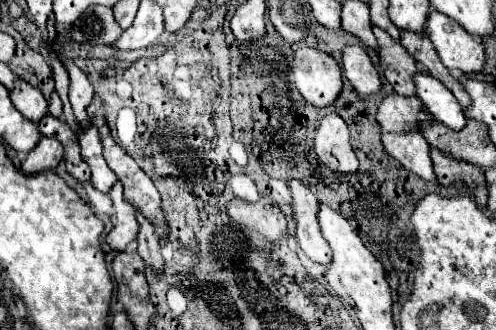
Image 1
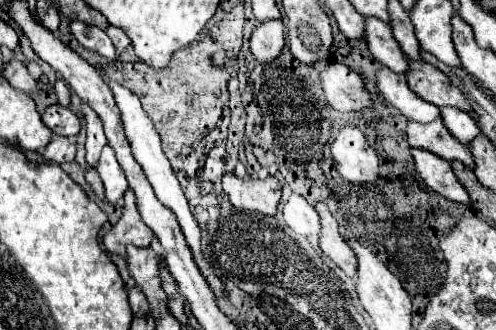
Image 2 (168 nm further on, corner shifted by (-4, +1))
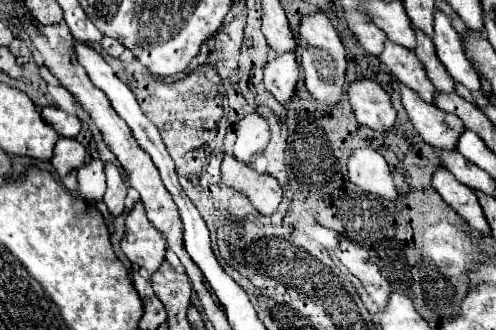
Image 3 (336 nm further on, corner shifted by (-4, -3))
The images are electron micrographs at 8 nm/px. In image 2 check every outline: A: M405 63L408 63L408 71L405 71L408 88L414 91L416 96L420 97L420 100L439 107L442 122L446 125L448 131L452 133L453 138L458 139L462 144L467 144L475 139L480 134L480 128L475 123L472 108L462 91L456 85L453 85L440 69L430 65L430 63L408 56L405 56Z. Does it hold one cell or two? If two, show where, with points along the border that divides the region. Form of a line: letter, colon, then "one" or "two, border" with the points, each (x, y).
A: two, border (439, 107), (449, 104), (468, 112), (472, 116)

